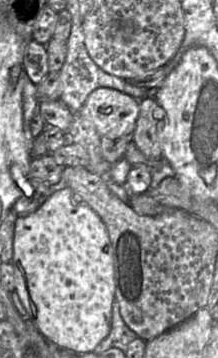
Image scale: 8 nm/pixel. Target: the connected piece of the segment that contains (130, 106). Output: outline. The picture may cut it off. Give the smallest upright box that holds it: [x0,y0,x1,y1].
[78,88,140,138]

